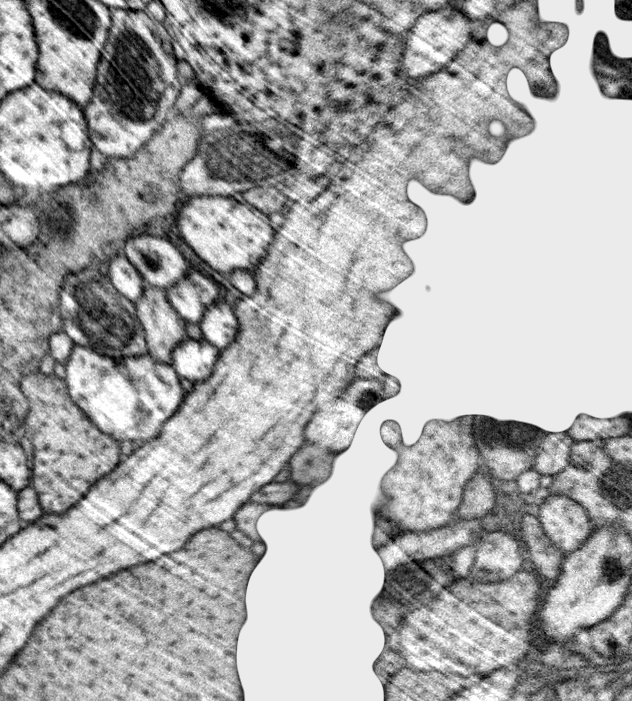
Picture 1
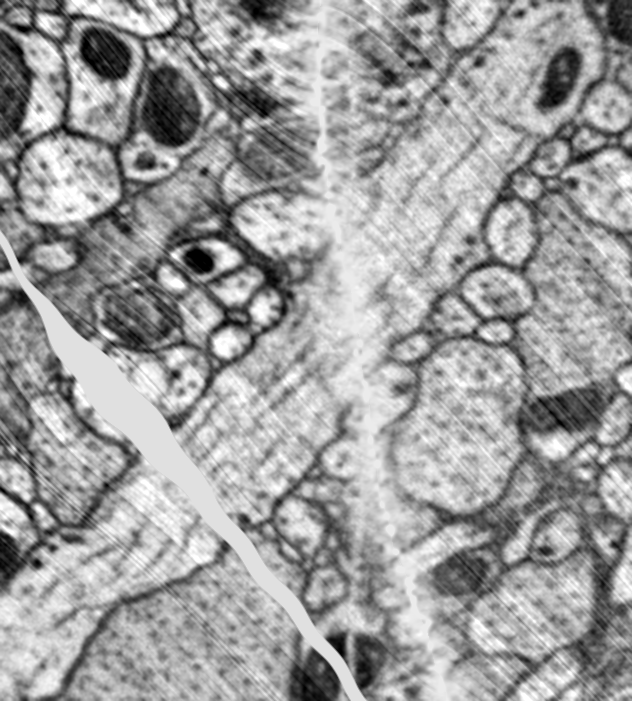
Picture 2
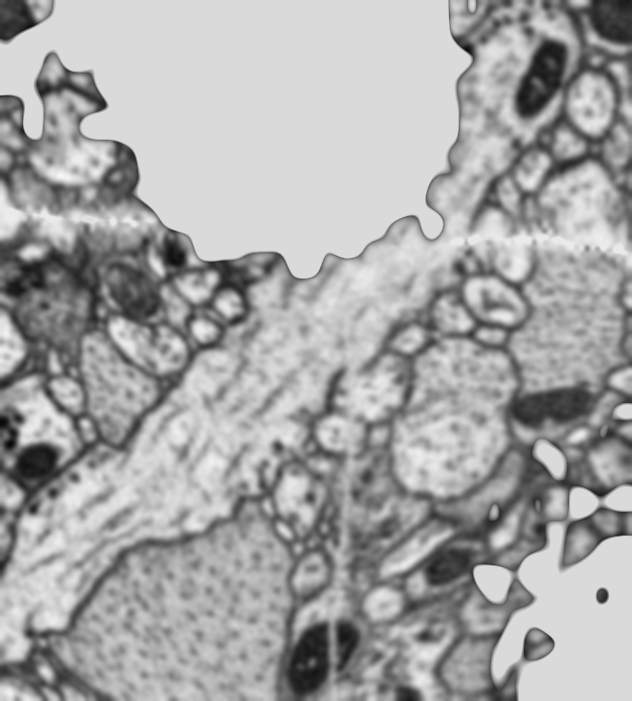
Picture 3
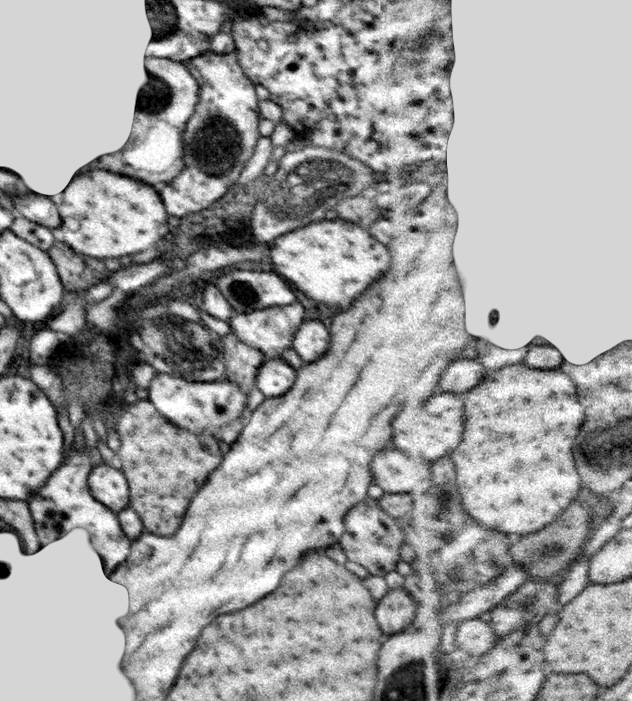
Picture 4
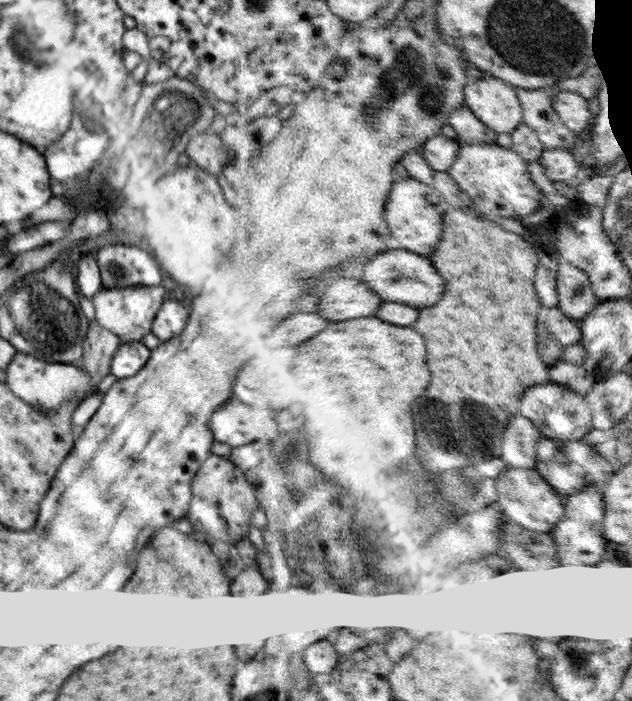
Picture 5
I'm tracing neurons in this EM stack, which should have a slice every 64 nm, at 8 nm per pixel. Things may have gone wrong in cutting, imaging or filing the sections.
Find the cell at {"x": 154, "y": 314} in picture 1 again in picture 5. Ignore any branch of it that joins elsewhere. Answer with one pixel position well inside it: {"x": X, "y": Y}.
{"x": 100, "y": 348}

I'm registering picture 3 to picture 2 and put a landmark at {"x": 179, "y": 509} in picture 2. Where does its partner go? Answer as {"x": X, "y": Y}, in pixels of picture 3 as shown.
{"x": 204, "y": 454}

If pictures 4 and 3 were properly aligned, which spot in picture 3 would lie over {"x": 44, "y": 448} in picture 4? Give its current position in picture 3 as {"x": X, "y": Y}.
{"x": 7, "y": 356}

